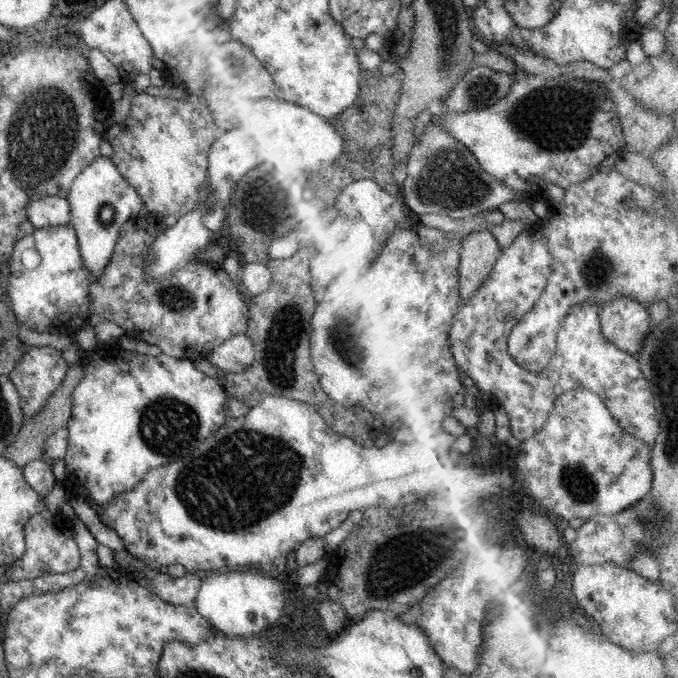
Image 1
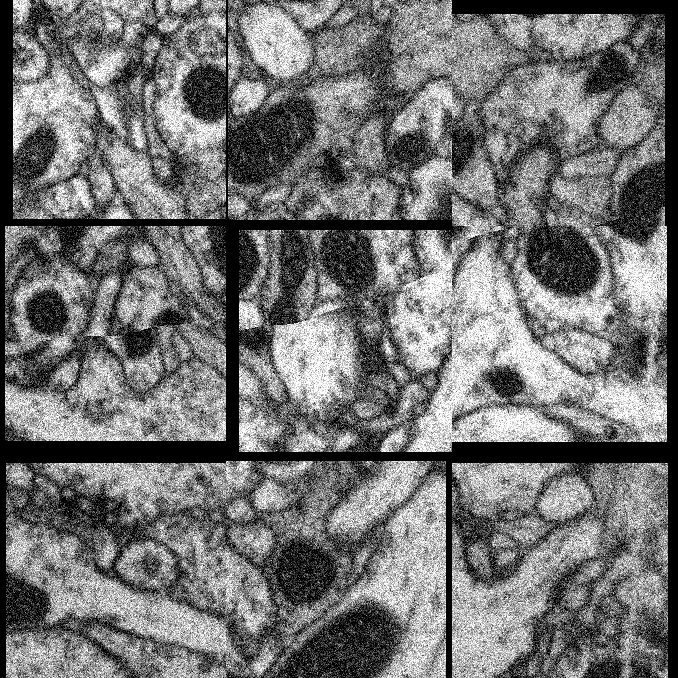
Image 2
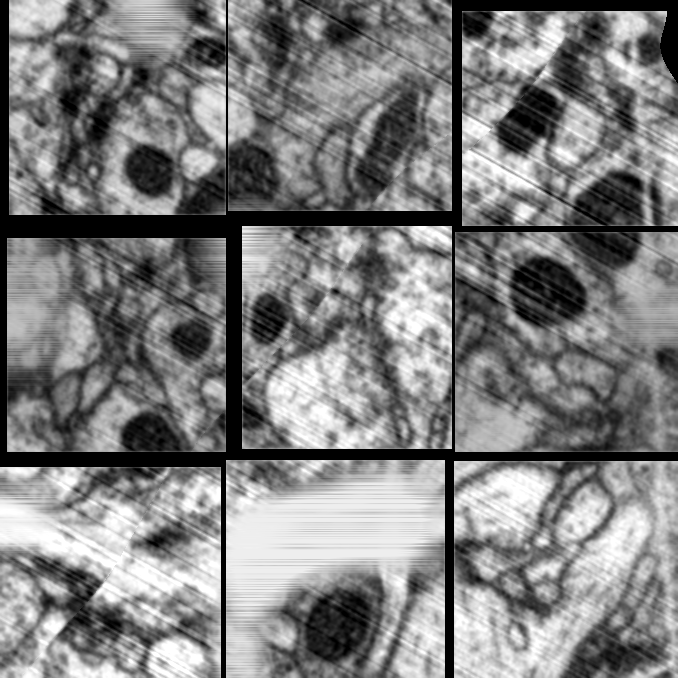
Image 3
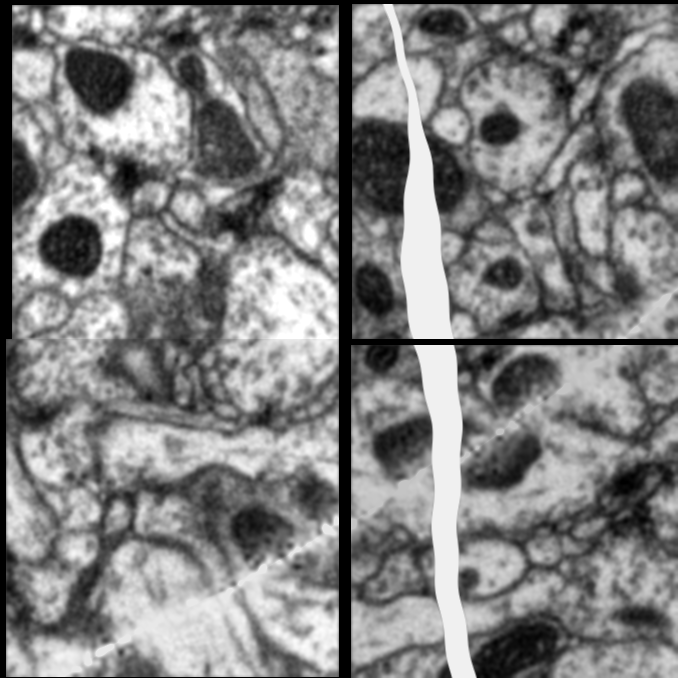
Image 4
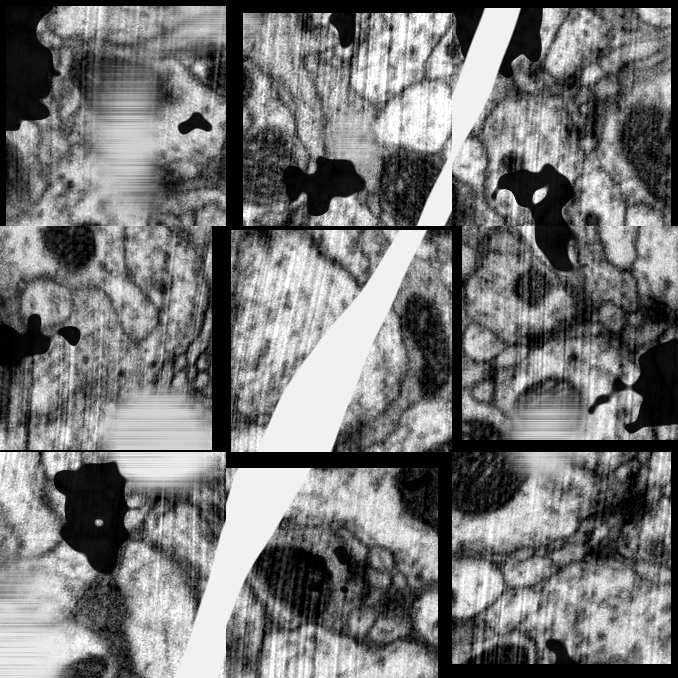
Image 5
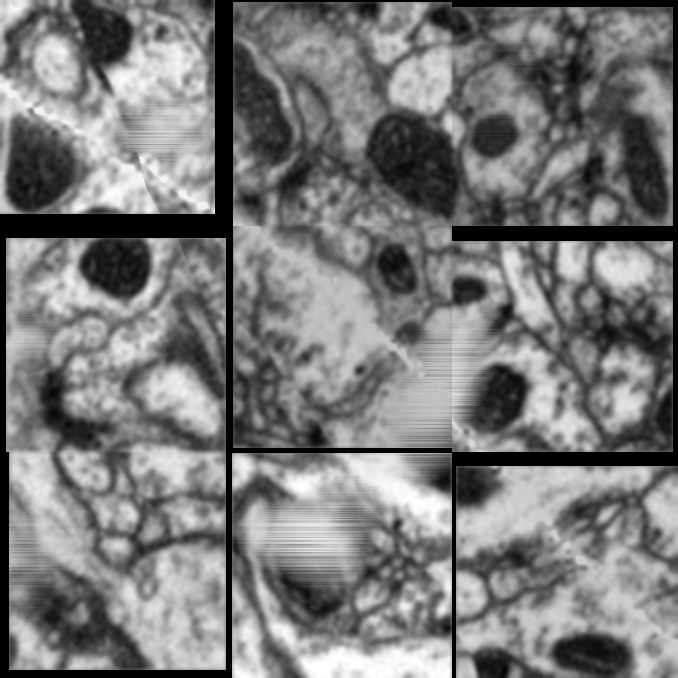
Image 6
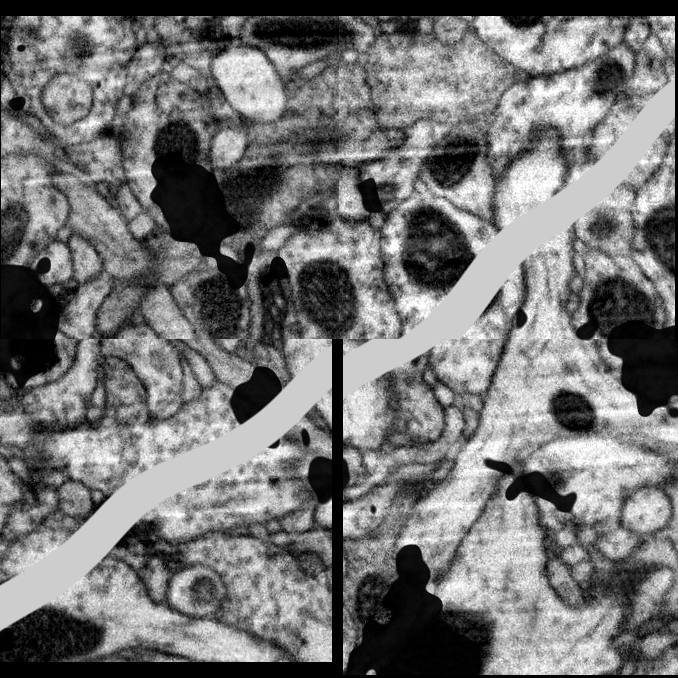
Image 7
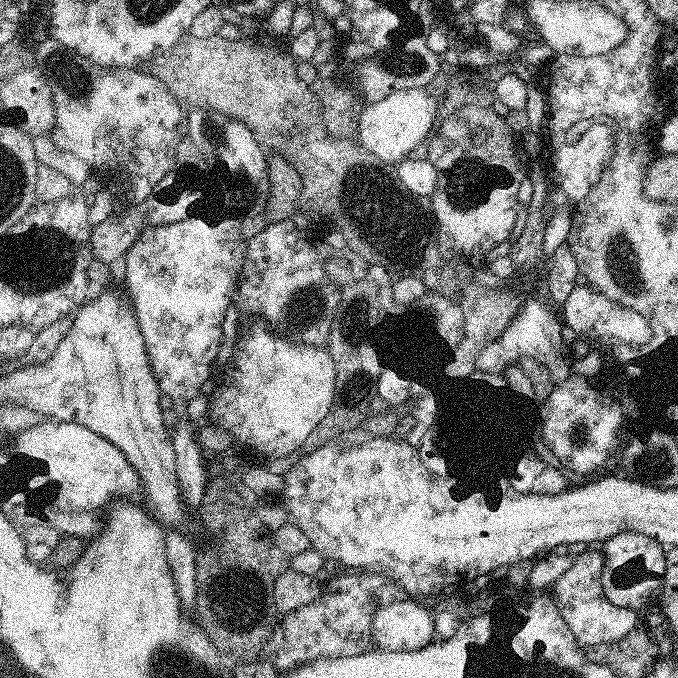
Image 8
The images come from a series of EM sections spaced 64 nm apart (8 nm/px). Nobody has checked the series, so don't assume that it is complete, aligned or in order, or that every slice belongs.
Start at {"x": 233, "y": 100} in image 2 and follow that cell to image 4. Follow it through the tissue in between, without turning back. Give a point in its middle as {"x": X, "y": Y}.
{"x": 452, "y": 124}

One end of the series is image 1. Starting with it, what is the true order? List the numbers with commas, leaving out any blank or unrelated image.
1, 5, 4, 6, 3, 8, 2, 7

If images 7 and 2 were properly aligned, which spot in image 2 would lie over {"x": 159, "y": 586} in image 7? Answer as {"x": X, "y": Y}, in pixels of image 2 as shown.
{"x": 102, "y": 558}

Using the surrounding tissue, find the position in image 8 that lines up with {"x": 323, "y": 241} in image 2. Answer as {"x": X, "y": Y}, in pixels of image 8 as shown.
{"x": 334, "y": 298}

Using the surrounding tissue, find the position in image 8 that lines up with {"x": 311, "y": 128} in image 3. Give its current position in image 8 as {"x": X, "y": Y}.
{"x": 296, "y": 142}

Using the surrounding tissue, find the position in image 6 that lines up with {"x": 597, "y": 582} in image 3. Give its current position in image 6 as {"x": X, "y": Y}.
{"x": 68, "y": 531}

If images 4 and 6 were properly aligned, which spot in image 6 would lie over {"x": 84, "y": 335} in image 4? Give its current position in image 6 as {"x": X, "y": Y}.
{"x": 122, "y": 354}

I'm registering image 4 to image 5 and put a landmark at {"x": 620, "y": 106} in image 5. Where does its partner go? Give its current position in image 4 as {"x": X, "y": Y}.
{"x": 613, "y": 67}

